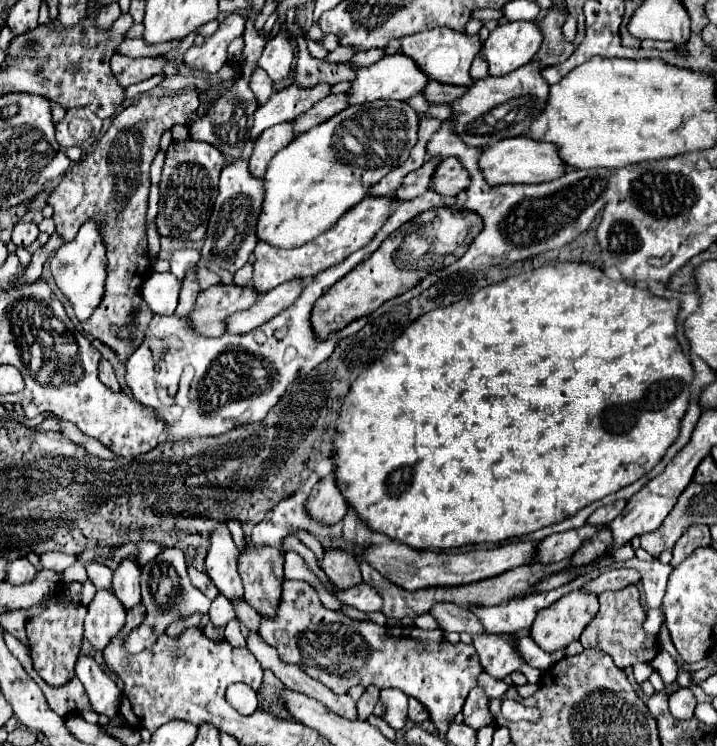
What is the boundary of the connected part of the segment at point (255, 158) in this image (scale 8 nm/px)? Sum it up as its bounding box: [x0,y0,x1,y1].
[248,122,294,178]

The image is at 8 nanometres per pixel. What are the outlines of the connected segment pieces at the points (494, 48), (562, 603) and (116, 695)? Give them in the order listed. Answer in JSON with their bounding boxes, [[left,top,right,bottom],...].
[[482,22,542,76],[530,592,598,652],[76,656,120,718]]

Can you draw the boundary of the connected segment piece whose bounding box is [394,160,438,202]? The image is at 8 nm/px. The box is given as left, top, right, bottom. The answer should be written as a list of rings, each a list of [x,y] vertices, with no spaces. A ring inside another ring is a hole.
[[[430,160],[430,162],[426,162],[420,170],[410,172],[410,174],[404,178],[402,186],[394,192],[396,202],[406,202],[406,200],[412,200],[412,198],[424,194],[424,192],[430,188],[430,178],[432,178],[436,166],[438,166],[438,162],[436,162],[436,160]]]

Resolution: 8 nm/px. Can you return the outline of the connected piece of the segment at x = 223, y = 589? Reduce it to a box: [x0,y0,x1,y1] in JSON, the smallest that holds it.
[206,522,244,602]

